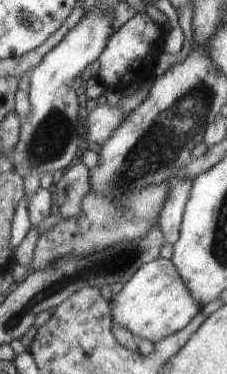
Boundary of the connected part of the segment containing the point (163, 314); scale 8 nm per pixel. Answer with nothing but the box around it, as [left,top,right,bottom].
[109,257,201,343]

